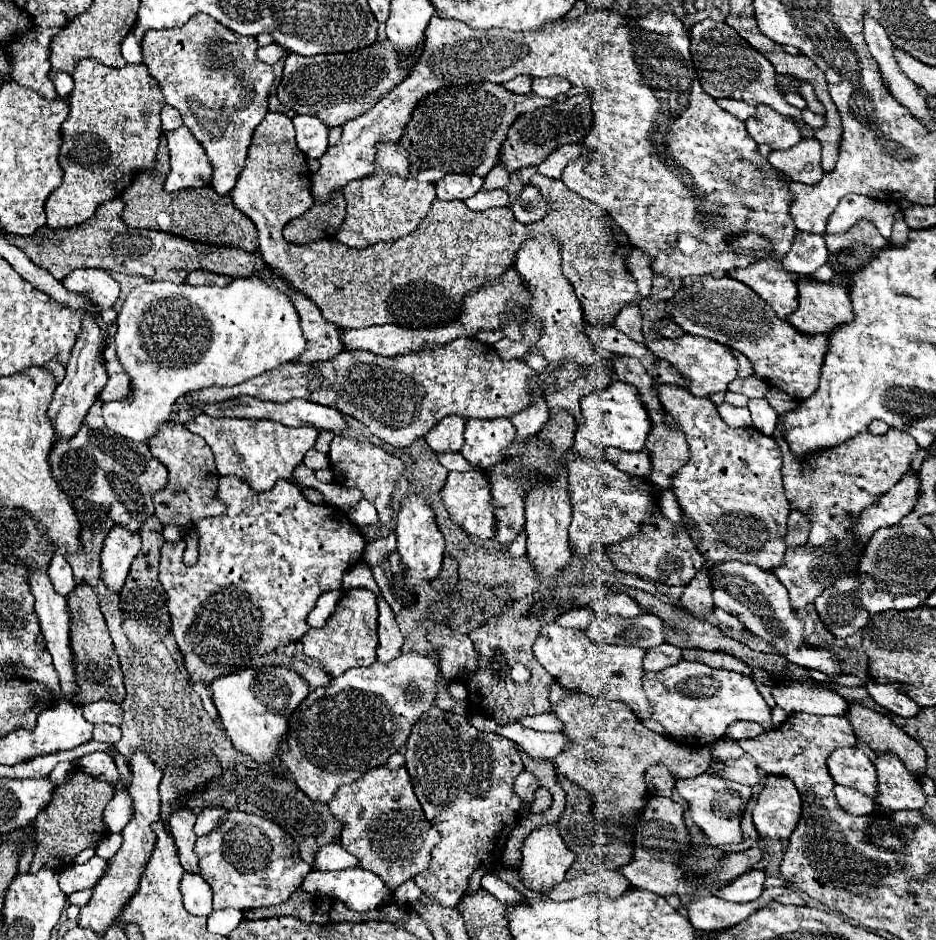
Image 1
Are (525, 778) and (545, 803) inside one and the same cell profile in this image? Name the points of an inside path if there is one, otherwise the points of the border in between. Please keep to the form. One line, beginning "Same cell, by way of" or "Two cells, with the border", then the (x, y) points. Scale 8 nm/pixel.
Two cells, with the border (529, 806), (533, 802), (534, 792), (540, 786)

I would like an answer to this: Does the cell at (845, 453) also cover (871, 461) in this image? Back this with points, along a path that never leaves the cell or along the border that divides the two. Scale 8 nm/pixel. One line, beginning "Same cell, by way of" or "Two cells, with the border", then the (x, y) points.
Same cell, by way of (858, 454)

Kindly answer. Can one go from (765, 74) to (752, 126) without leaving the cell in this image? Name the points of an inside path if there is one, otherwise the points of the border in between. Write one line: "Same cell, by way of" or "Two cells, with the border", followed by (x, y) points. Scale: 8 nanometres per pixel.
Two cells, with the border (756, 106), (762, 104), (769, 105), (769, 107), (778, 111), (781, 115), (792, 119), (798, 125), (802, 139)

